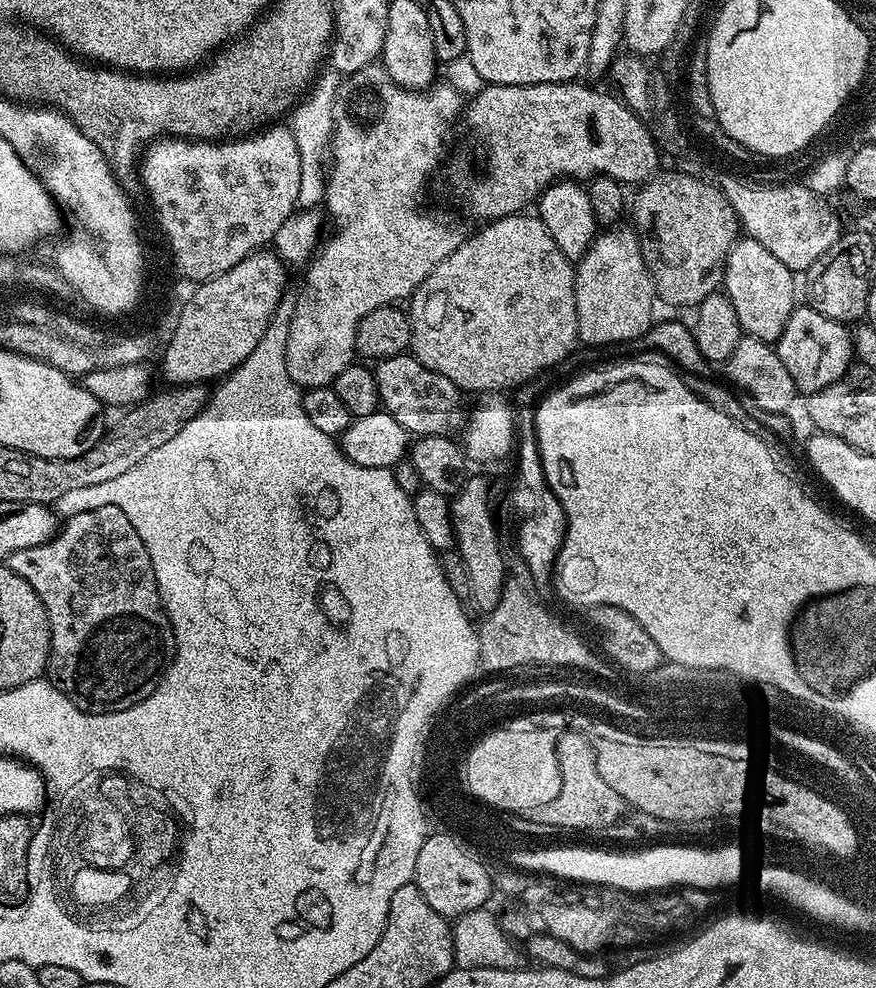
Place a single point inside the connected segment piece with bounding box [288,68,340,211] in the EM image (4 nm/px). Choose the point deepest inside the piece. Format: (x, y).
(312, 117)

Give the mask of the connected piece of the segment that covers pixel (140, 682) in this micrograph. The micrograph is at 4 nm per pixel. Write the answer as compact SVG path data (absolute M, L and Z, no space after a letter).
M103 504L94 510L86 510L82 514L67 517L51 540L47 540L45 544L30 546L26 550L18 550L14 554L10 554L6 563L10 570L14 570L22 578L26 578L26 582L30 582L30 586L34 586L34 594L38 594L38 598L42 598L42 606L46 606L50 634L52 635L52 645L48 655L50 676L56 687L61 688L67 694L70 702L74 702L74 706L78 706L84 712L117 712L142 702L142 698L146 698L156 689L165 670L174 658L176 639L174 630L168 621L168 615L164 613L164 604L158 594L150 554L146 554L146 546L142 542L142 538L138 538L138 530L134 530L134 526L130 526L130 518L126 518L126 514L122 514L122 510L118 510L118 506Z

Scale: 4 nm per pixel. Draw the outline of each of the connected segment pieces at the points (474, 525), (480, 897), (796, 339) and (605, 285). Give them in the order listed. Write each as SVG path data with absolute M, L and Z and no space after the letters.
M469 475L460 491L451 497L452 529L456 535L455 550L460 553L472 584L475 607L487 614L495 610L502 598L505 580L505 553L500 553L500 536L492 521L492 504L488 501L488 480L484 476Z
M433 831L422 842L422 850L418 850L418 866L414 883L422 890L422 898L438 910L438 914L455 918L470 910L485 907L492 896L494 876L484 876L484 868L480 868L479 855L467 852L448 832Z
M807 306L793 308L782 334L774 342L782 366L794 378L797 393L811 394L838 382L854 364L854 336L839 320L831 320Z
M632 226L601 231L588 252L575 265L576 335L584 346L624 344L645 336L654 323L654 289L642 258L640 237Z

